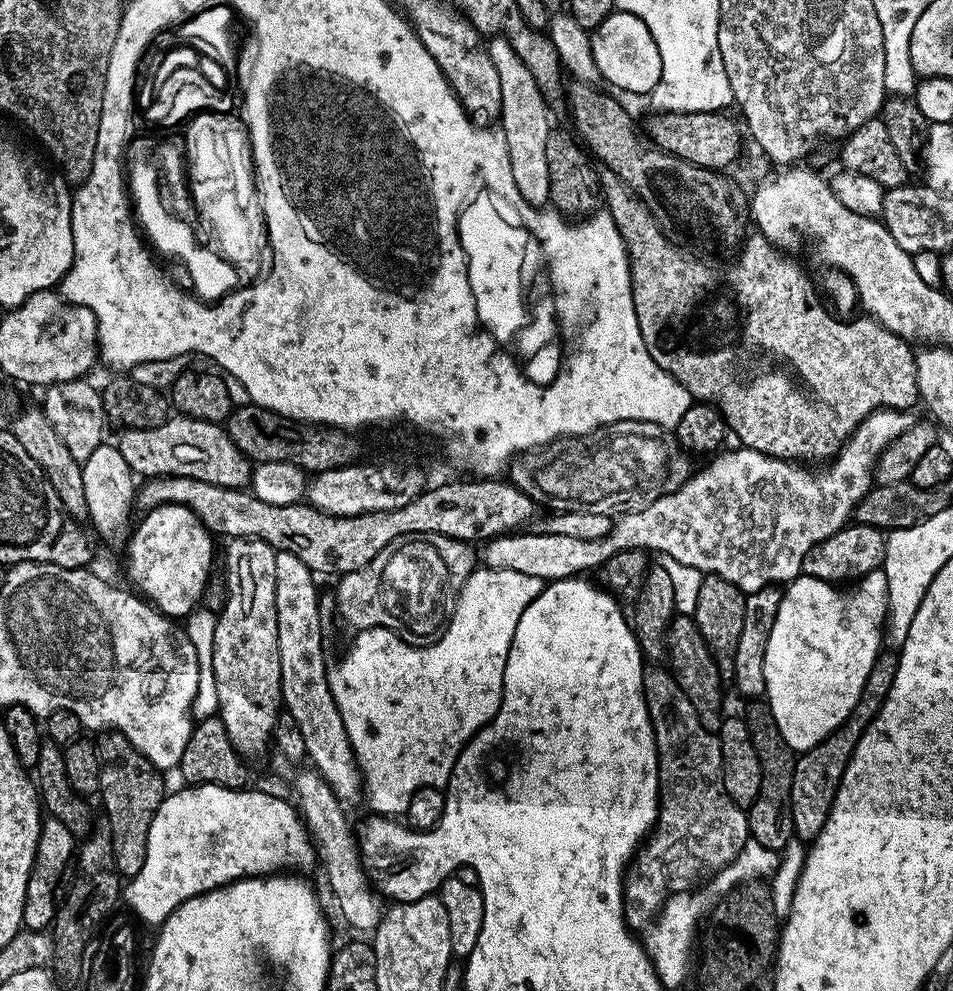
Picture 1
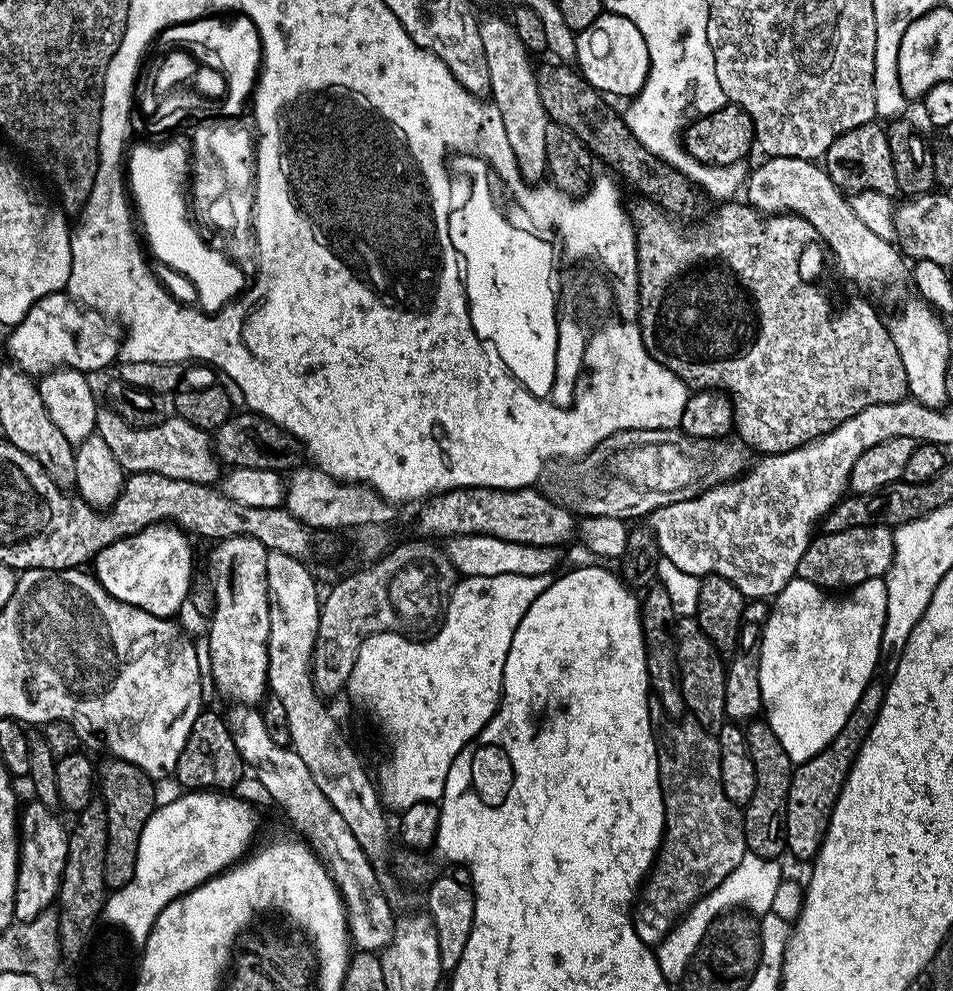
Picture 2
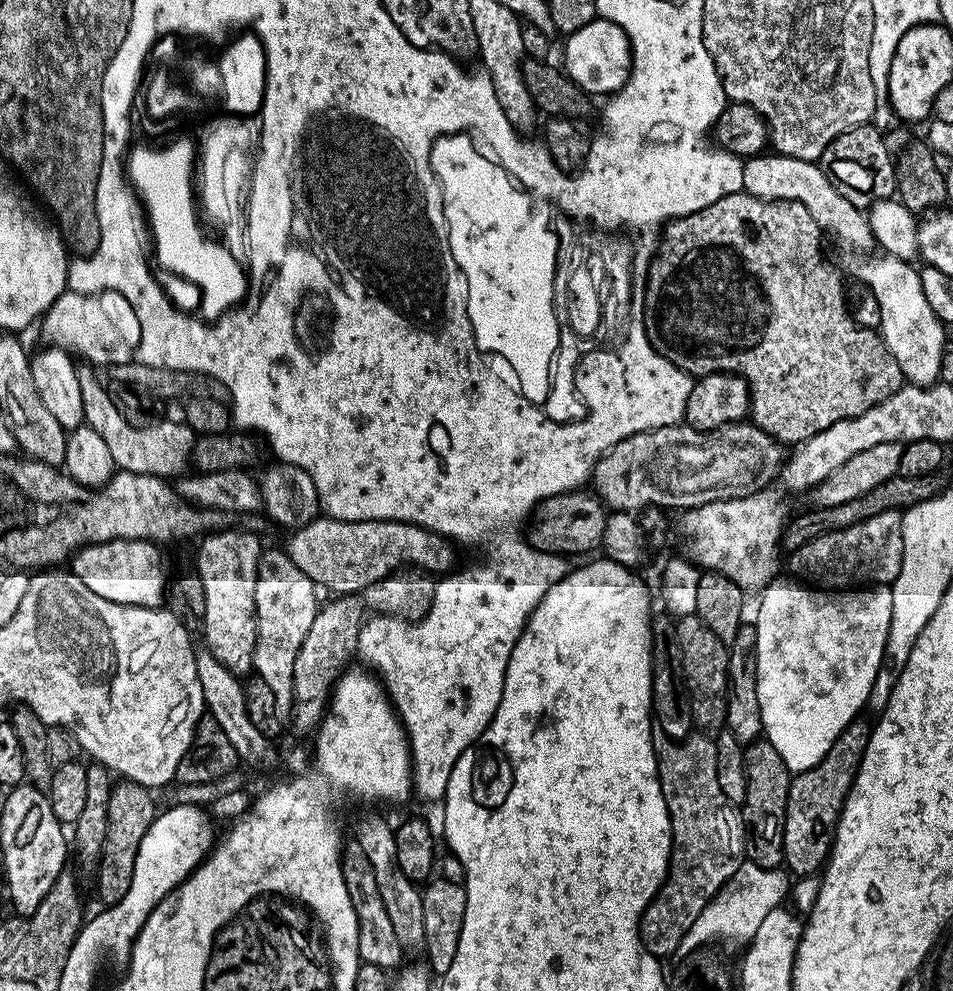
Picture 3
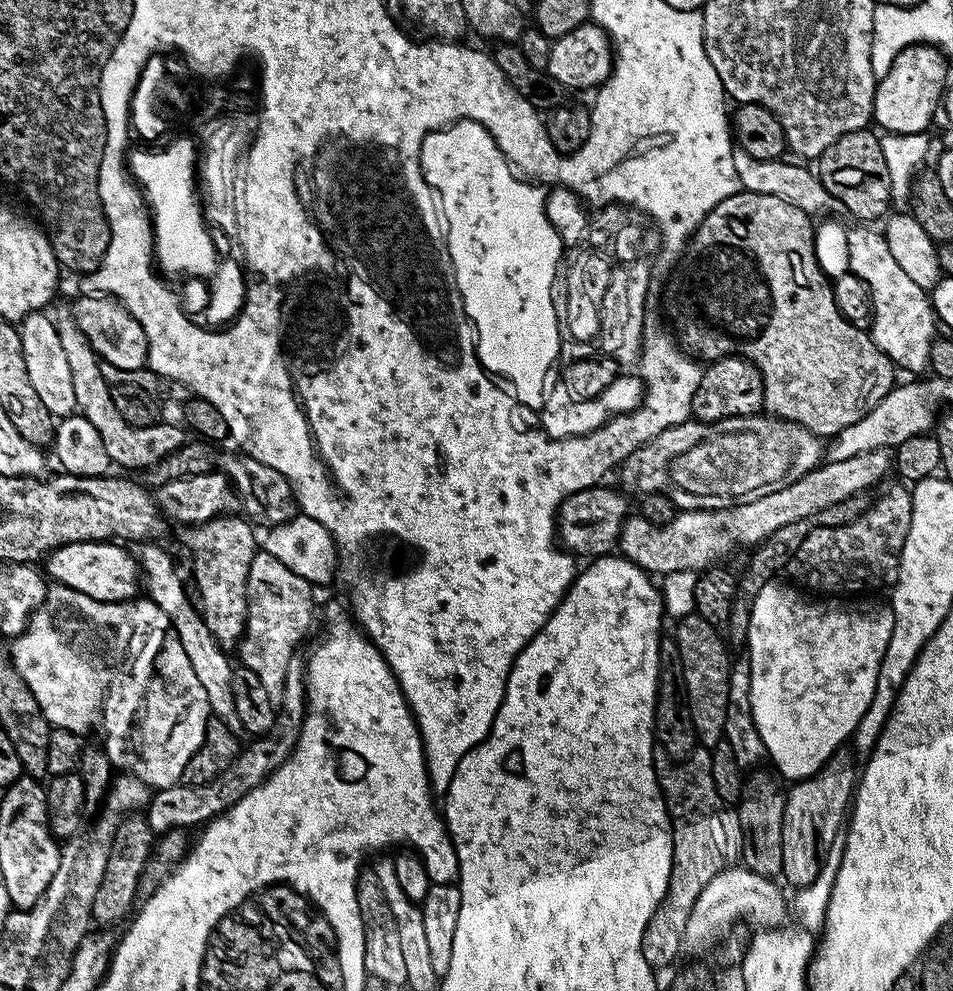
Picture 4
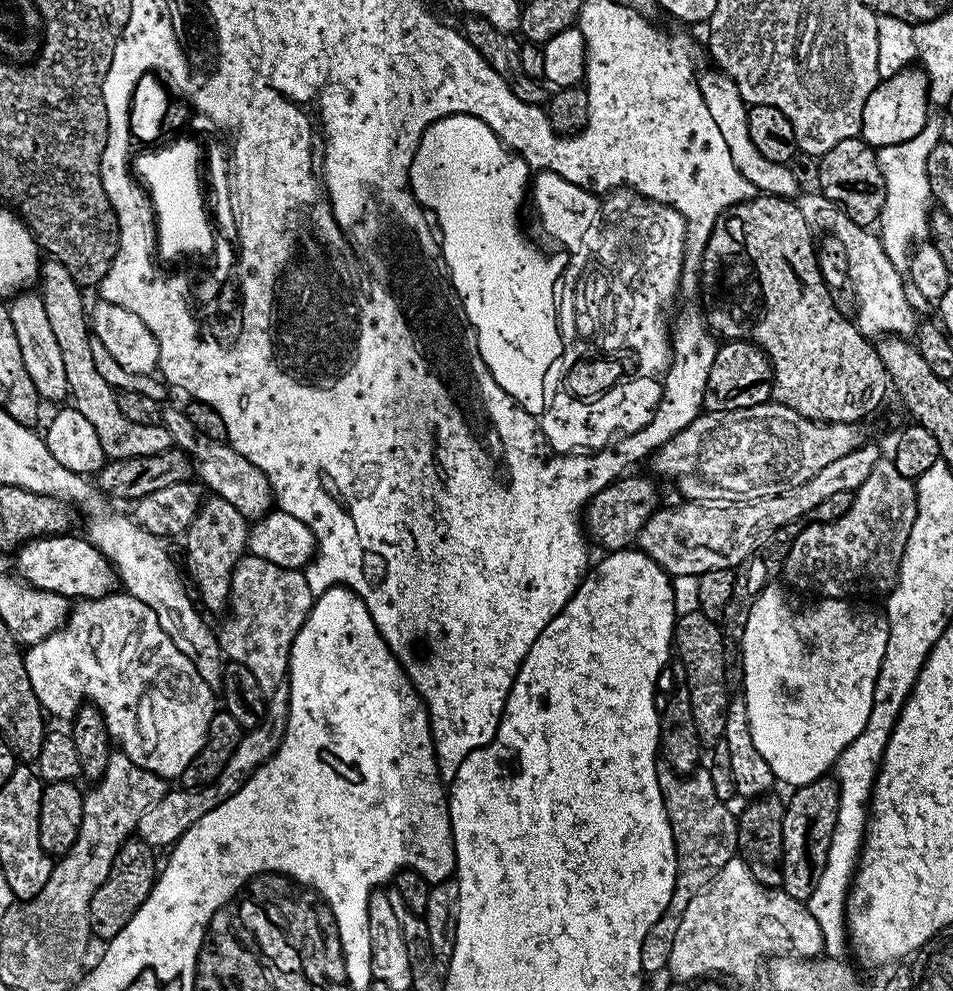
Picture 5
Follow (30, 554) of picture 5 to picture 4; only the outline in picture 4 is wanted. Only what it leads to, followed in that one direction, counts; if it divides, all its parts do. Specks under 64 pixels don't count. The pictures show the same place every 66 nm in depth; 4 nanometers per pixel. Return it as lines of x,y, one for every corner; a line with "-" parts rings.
87,540
86,542
78,542
77,544
67,544
61,548
56,548
53,552
49,552
46,557
46,565
48,564
47,575
51,577
55,583
64,584
70,590
78,590
82,594
90,594
90,598
98,598
102,602
118,602
119,600
132,600
137,595
136,591
141,591
142,580
141,570
137,557
132,556
126,549
122,548
116,542
101,542
99,540

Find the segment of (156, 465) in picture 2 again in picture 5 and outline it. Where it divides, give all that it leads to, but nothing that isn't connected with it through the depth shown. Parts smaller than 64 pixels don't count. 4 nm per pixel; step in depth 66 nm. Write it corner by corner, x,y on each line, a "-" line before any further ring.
51,258
45,259
38,280
39,284
41,283
38,284
38,291
42,302
46,306
46,315
50,321
50,327
52,327
54,338
58,338
58,347
62,349
62,362
66,366
66,382
68,383
68,396
70,397
71,407
77,408
82,414
82,418
86,418
86,422
90,422
90,426
94,426
94,430
98,434
98,442
102,442
105,457
108,460
142,458
146,454
158,454
162,450
173,447
172,436
165,427
153,426
147,428
138,422
130,422
130,418
126,418
126,414
122,414
122,410
118,406
116,401
117,390
108,385
105,379
95,370
93,351
91,349
90,320
86,315
86,304
84,308
83,294
85,293
74,282
74,278
70,278
66,266
62,266
62,262

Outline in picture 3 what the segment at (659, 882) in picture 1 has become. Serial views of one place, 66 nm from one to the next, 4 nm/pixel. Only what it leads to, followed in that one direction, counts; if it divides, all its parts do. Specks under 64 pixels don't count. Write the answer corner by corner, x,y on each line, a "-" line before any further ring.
693,734
675,742
664,742
664,745
659,745
658,748
658,771
660,774
660,794
662,802
668,811
668,827
670,829
670,859
668,861
668,874
663,877
660,885
660,891
653,895
650,902
645,903
644,912
638,917
638,939
642,942
645,953
653,958
659,956
675,957
679,943
682,942
693,926
694,920
703,912
703,908
708,904
718,892
721,891
732,880
733,876
739,870
741,864
746,860
744,855
744,821
741,820
737,805
732,804
726,798
726,794
722,794
722,786
718,786
718,754
716,753
716,741
703,734

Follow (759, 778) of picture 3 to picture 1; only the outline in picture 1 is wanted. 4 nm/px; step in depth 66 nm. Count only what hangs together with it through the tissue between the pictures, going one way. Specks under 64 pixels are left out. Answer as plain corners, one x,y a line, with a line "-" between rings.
752,702
746,715
746,723
750,730
750,742
754,742
754,754
758,754
758,766
762,766
762,786
758,786
758,798
746,810
748,813
748,834
751,839
757,840
766,847
781,853
789,839
794,836
792,830
792,811
790,810
790,785
794,783
794,766
797,753
782,738
782,730
778,730
778,722
774,722
774,714
769,710
767,703

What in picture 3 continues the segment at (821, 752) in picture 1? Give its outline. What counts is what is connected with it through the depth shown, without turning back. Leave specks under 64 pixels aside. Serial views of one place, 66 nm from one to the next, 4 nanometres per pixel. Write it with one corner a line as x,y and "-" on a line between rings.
857,718
842,730
840,737
826,750
822,762
810,770
795,773
790,782
790,794
786,798
786,818
782,846
784,847
783,867
793,877
812,878
823,869
832,853
832,840
836,837
836,827
840,811
848,797
850,786
860,769
862,754
868,745
869,725

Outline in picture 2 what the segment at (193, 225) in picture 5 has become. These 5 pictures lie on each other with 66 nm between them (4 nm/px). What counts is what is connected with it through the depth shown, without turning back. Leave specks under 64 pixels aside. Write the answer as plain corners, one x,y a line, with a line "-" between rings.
142,146
126,164
130,194
139,221
140,218
142,220
140,224
149,251
152,250
168,267
181,272
188,279
189,285
199,288
202,306
206,310
220,310
244,290
246,279
240,268
221,249
214,247
204,238
193,235
192,229
185,224
178,189
183,169
182,148
150,150

